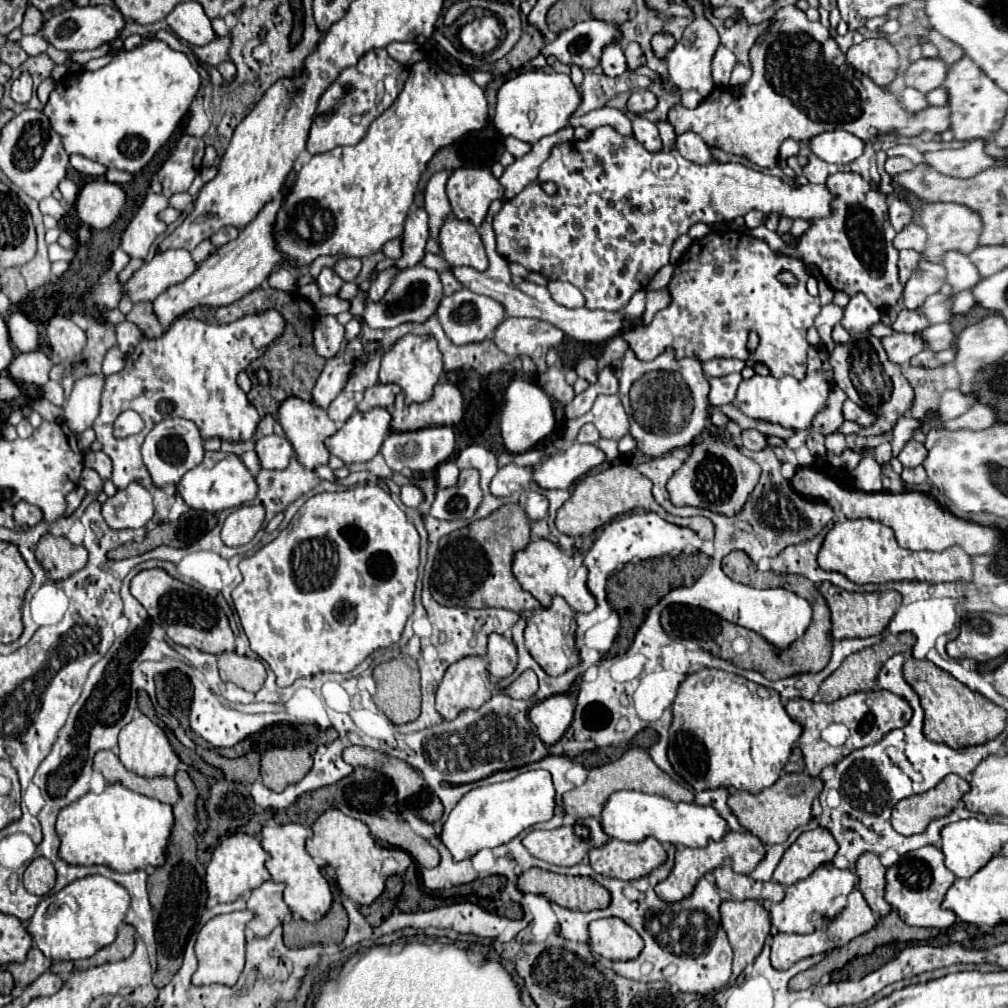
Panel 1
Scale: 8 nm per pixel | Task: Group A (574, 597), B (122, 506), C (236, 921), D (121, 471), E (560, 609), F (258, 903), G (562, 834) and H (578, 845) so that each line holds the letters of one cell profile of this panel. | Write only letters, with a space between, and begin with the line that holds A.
A
B
C
D
E
F
G H

